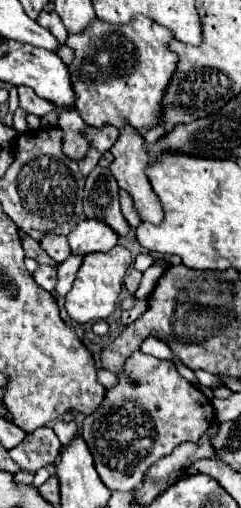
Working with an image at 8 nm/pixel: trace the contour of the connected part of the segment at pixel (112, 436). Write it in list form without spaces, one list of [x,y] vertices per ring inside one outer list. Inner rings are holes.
[[[135,352],[119,384],[109,388],[97,412],[85,418],[83,438],[95,458],[95,468],[109,490],[141,488],[145,472],[181,442],[197,442],[215,422],[215,410],[193,384],[189,384],[171,360]]]

